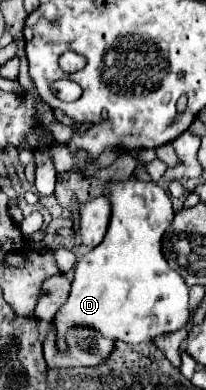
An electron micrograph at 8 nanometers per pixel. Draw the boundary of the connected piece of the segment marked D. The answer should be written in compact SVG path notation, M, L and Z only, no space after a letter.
M135 176L107 182L103 196L111 200L111 222L103 242L77 262L69 298L55 314L59 350L65 350L63 340L71 326L89 326L129 344L189 326L187 284L169 268L161 248L161 238L175 216L171 196L157 182L143 182Z

